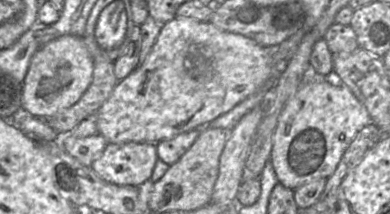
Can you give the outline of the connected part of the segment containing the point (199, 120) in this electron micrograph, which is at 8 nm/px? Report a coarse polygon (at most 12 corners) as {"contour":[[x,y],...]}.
{"contour":[[175,16],[98,109],[107,143],[207,125],[272,76],[270,50]]}

